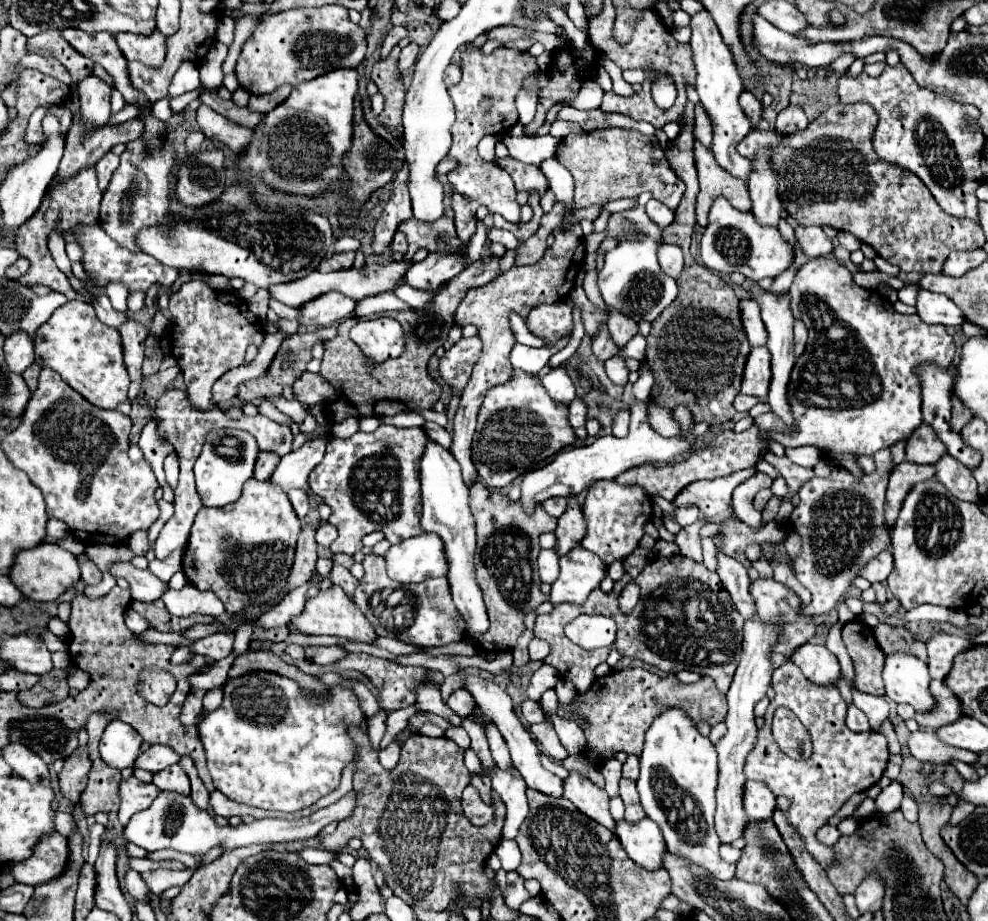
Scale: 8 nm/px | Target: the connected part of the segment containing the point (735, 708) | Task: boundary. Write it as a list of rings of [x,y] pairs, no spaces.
[[[757,617],[745,623],[743,627],[743,653],[739,667],[735,671],[733,683],[727,693],[729,713],[725,717],[727,733],[715,743],[715,751],[719,753],[719,787],[717,787],[717,813],[715,813],[715,831],[721,839],[721,843],[731,845],[735,839],[739,839],[749,825],[749,817],[743,811],[743,791],[745,791],[745,761],[747,755],[753,751],[757,743],[757,725],[755,725],[755,713],[753,707],[759,699],[765,697],[767,689],[771,687],[771,661],[769,653],[771,647],[777,641],[777,629],[775,625],[761,623]]]

